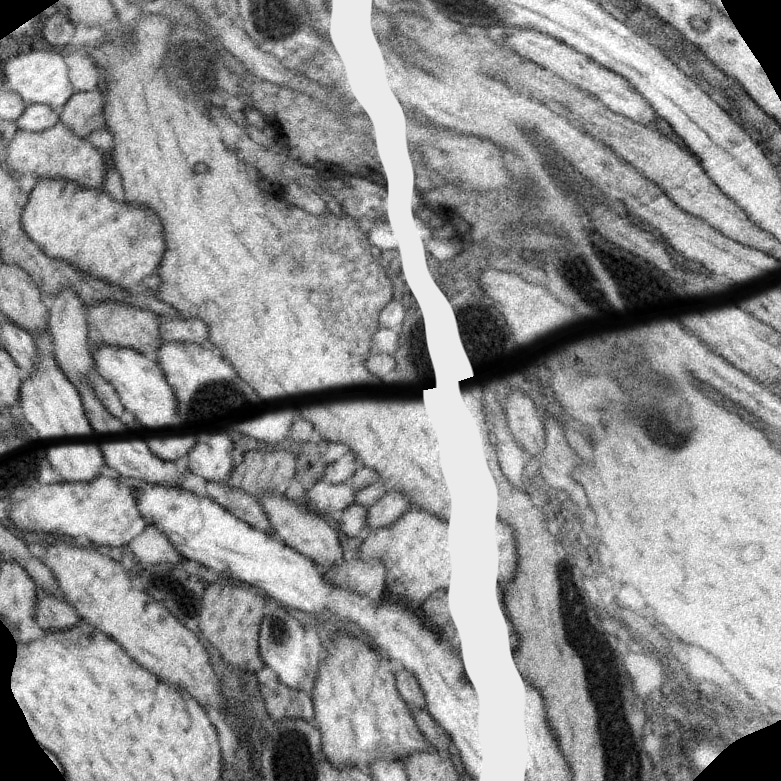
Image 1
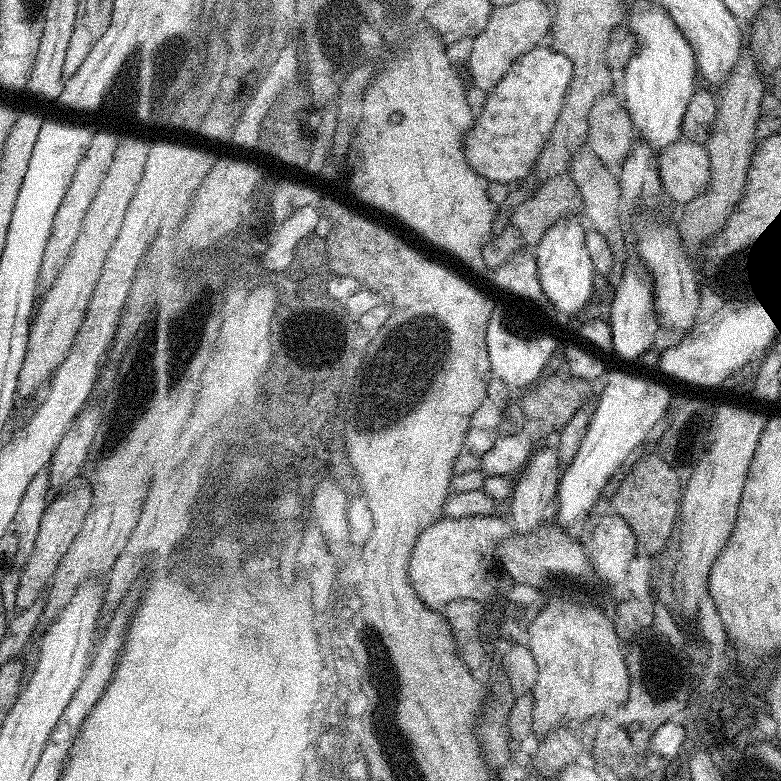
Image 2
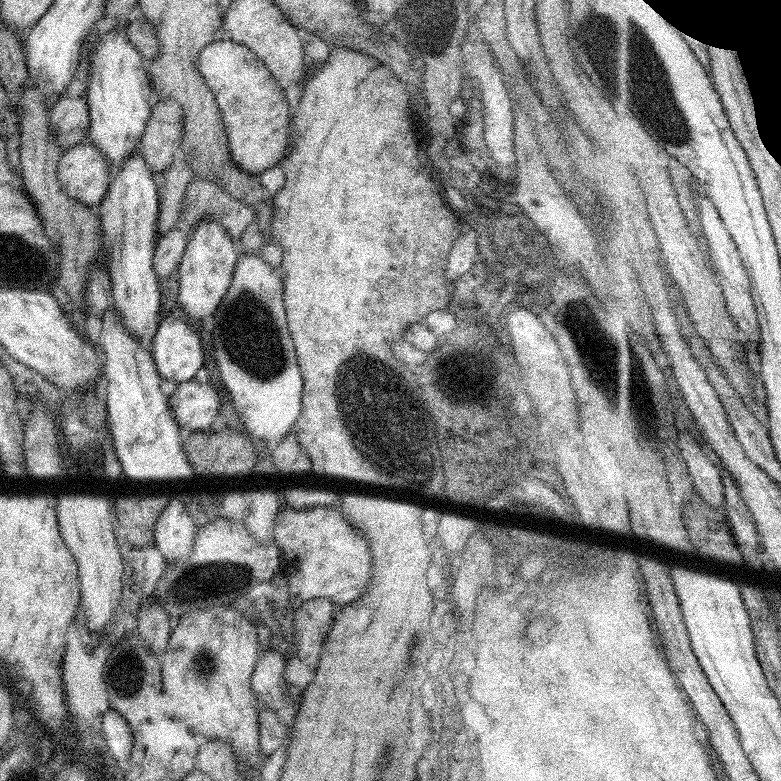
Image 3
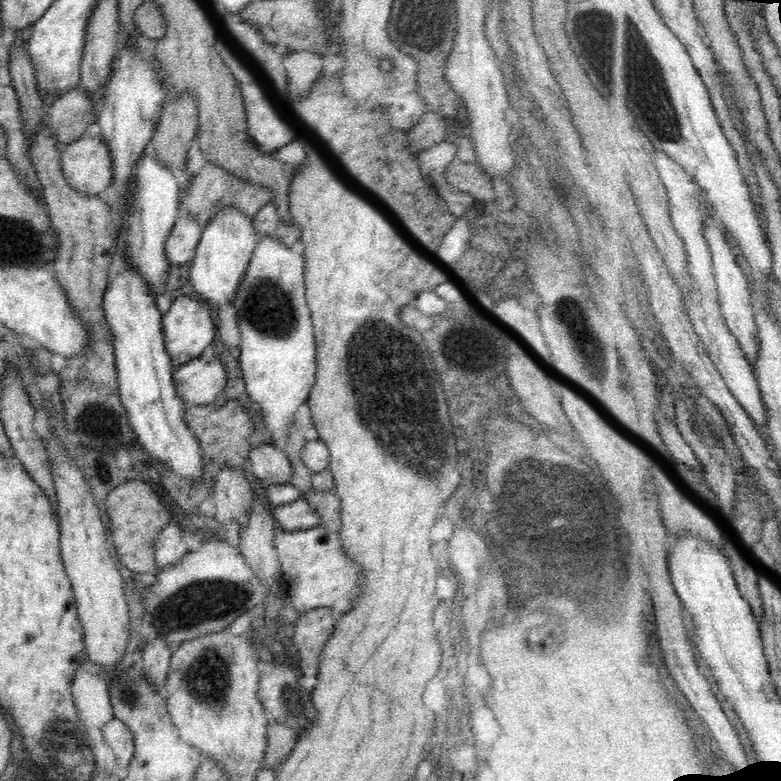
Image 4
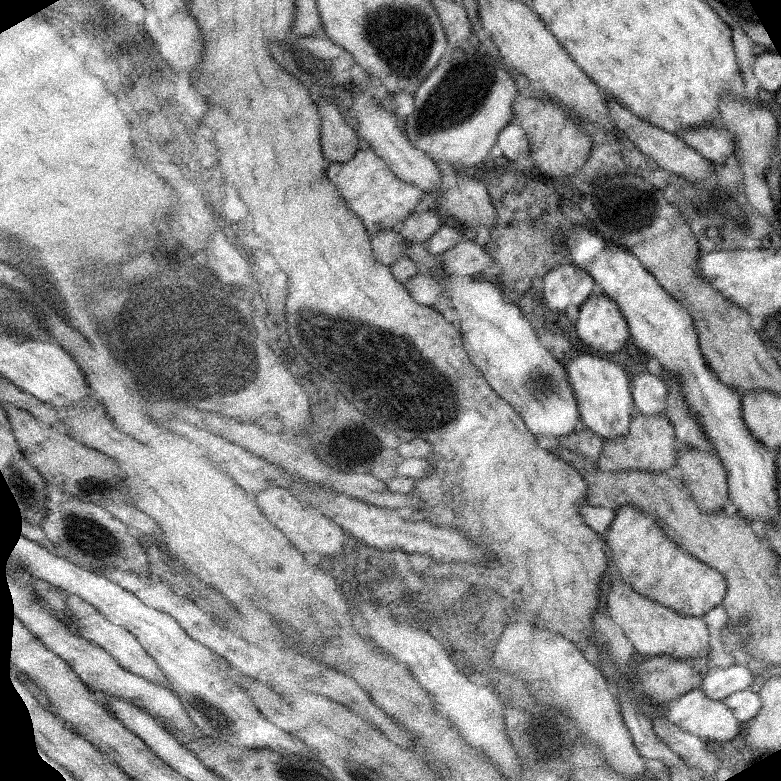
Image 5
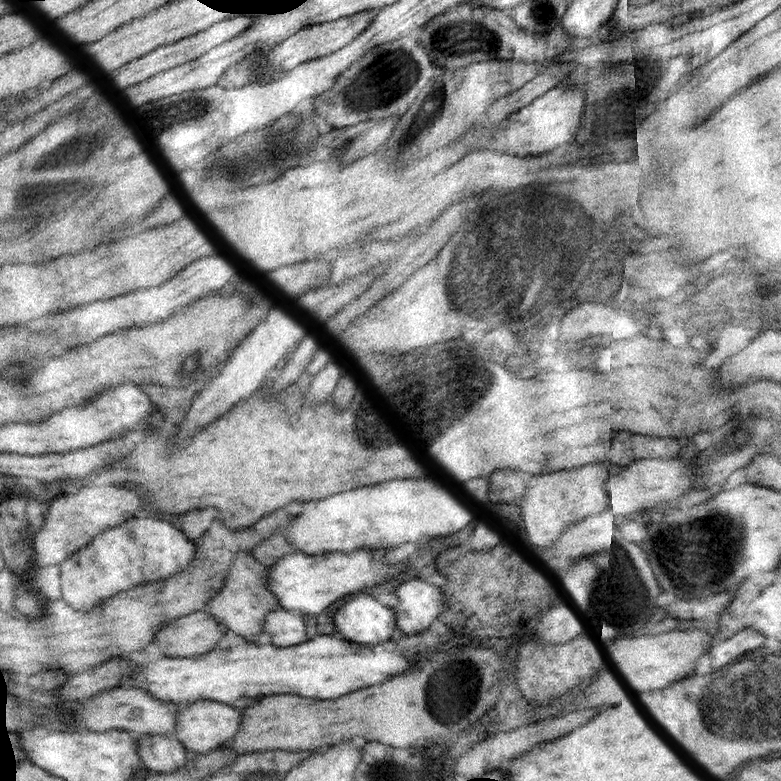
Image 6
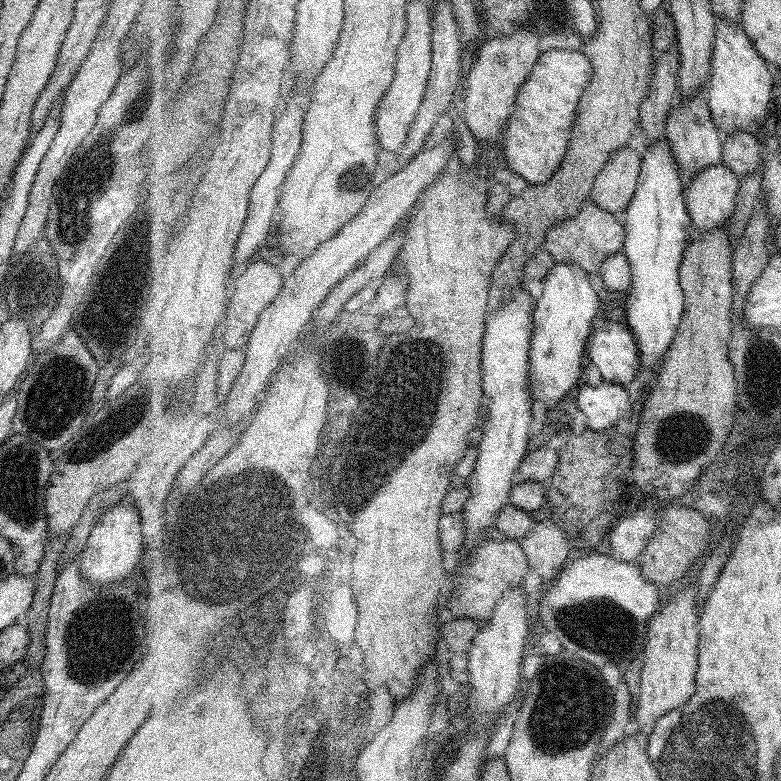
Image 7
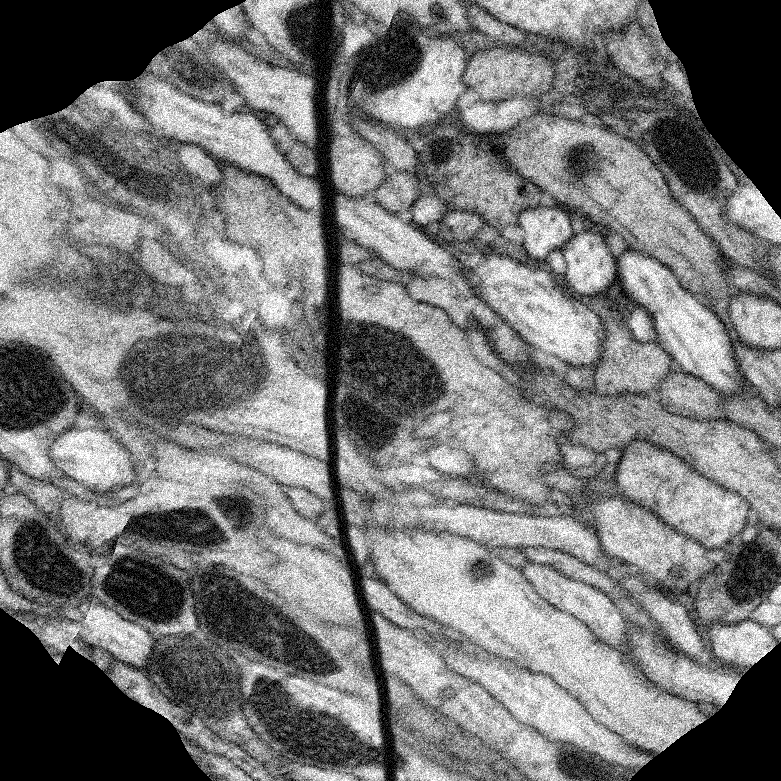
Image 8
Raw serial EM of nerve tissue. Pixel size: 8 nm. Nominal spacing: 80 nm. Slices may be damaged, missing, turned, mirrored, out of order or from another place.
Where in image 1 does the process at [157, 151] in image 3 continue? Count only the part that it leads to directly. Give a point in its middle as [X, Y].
[17, 299]

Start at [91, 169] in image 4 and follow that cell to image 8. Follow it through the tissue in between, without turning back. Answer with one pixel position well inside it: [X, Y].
[759, 321]

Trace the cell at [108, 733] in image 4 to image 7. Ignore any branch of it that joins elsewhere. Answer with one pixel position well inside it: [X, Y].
[662, 732]

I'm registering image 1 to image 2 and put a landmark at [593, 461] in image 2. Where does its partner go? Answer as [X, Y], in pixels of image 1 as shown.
[259, 557]

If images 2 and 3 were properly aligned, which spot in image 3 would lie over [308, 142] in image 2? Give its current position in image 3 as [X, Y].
[461, 127]

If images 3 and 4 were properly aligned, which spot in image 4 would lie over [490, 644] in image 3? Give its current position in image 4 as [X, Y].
[496, 651]

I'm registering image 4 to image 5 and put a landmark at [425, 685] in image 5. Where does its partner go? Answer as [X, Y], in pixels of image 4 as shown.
[501, 122]

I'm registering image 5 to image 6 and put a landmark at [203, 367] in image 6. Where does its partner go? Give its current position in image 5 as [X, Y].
[458, 580]

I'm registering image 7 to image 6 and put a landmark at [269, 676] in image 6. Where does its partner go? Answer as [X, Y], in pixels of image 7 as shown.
[662, 251]

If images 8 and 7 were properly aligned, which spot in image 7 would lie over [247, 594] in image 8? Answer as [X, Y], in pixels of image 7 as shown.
[130, 323]

